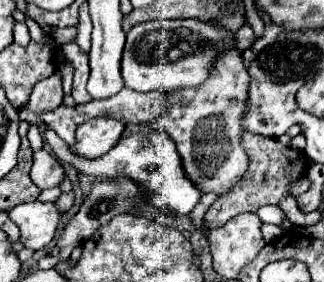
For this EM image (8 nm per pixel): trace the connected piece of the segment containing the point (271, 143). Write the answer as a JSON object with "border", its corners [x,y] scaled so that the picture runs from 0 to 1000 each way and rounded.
{"border":[[[753,472],[747,507],[753,507],[753,535],[772,564],[765,599],[759,599],[753,628],[741,635],[741,649],[728,649],[728,663],[716,663],[716,677],[704,677],[704,691],[673,699],[660,713],[660,727],[636,748],[630,798],[648,812],[685,805],[691,791],[704,791],[704,777],[716,777],[741,755],[772,755],[772,748],[790,748],[796,734],[833,727],[833,720],[852,727],[870,699],[889,691],[889,649],[920,635],[944,599],[944,550],[926,535],[907,535],[895,521],[877,521],[858,493]]]}

